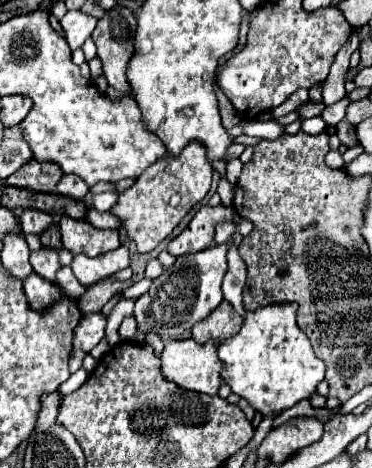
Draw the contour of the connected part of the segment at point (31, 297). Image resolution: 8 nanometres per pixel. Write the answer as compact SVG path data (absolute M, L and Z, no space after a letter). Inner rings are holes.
M30 273L28 277L24 277L24 293L28 303L32 305L32 309L42 311L46 309L48 303L56 301L56 297L64 297L60 287L52 281L44 281L44 277L40 277L38 273Z

